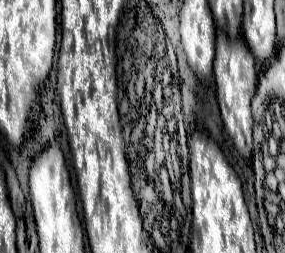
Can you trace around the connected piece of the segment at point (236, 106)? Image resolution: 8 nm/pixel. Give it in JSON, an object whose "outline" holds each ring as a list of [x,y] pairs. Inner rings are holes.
{"outline":[[[217,33],[217,51],[215,51],[215,83],[217,83],[217,101],[221,109],[221,119],[225,125],[227,135],[233,139],[237,151],[249,159],[253,151],[253,139],[251,139],[251,99],[255,95],[257,87],[257,71],[255,71],[255,57],[249,51],[243,37],[229,39],[223,33]]]}

